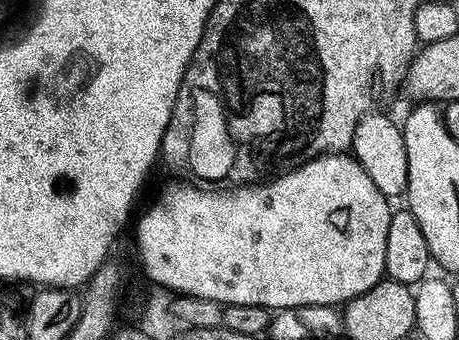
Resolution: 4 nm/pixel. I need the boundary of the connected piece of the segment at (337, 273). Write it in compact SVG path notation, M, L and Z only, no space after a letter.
M330 152L308 160L291 171L281 172L275 178L268 178L263 182L244 182L240 184L241 188L228 188L225 192L211 192L211 187L192 184L166 185L161 190L160 197L141 214L140 221L136 224L136 248L140 251L140 264L144 267L145 274L153 285L160 285L172 294L206 298L221 306L237 304L269 310L303 308L305 304L340 306L370 290L370 286L377 284L385 275L386 230L390 230L390 218L394 208L393 205L388 205L391 204L389 197L379 192L378 187L370 180L370 175L352 154Z

